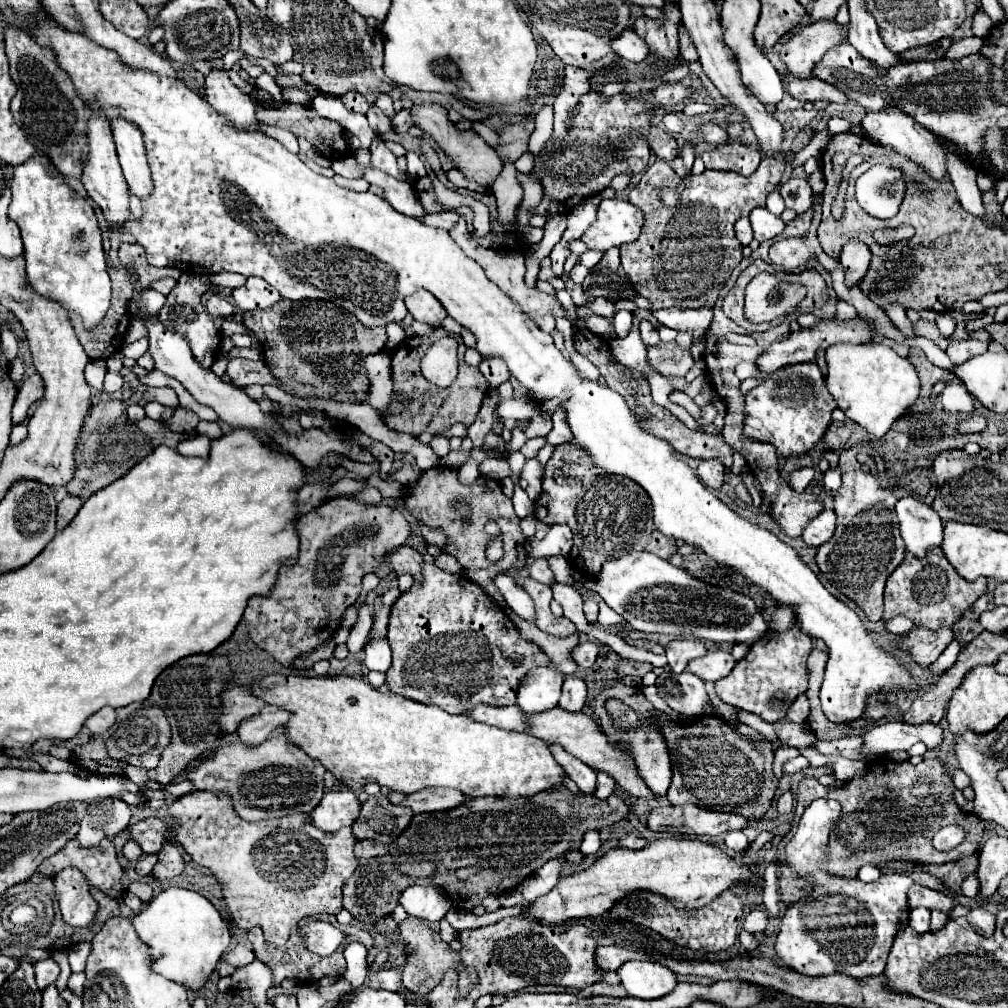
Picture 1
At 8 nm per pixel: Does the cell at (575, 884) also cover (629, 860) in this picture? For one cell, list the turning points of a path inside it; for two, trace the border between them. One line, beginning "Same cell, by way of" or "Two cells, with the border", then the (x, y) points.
Same cell, by way of (608, 881)

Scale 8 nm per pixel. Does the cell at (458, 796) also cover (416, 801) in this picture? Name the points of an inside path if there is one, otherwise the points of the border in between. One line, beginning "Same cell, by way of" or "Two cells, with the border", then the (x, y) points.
Same cell, by way of (417, 804)

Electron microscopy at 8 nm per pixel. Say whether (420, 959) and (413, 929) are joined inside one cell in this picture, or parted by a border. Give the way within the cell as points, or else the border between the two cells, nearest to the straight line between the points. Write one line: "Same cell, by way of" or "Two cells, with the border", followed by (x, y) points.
Same cell, by way of (422, 943)

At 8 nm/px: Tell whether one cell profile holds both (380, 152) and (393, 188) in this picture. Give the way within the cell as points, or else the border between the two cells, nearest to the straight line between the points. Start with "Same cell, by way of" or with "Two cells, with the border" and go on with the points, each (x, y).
Two cells, with the border (370, 153), (371, 168), (379, 169), (380, 171), (383, 171), (387, 176), (402, 178)

